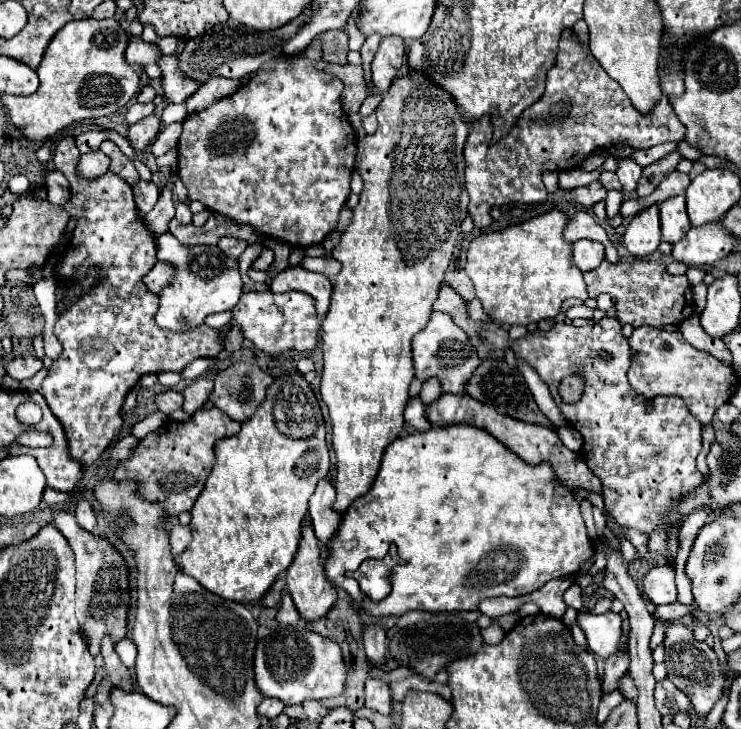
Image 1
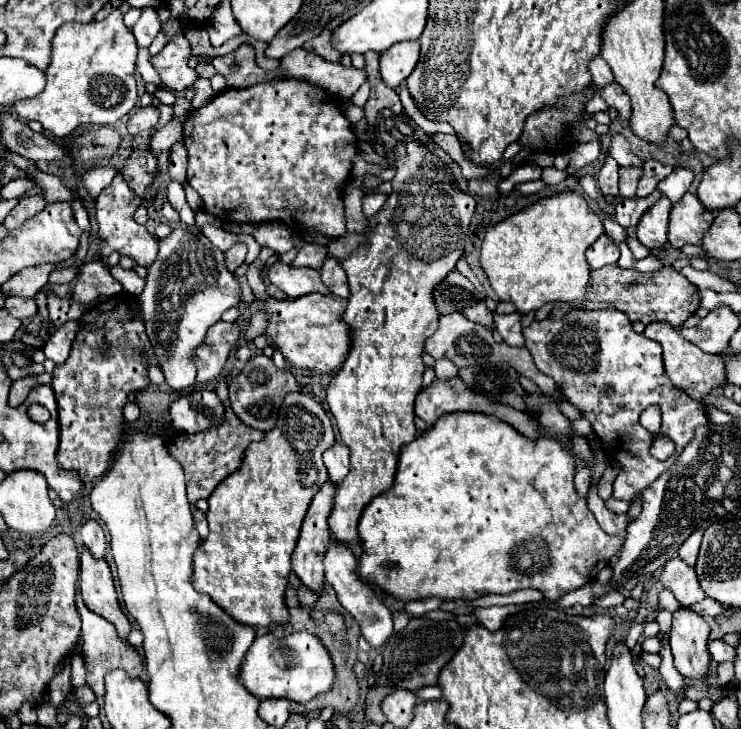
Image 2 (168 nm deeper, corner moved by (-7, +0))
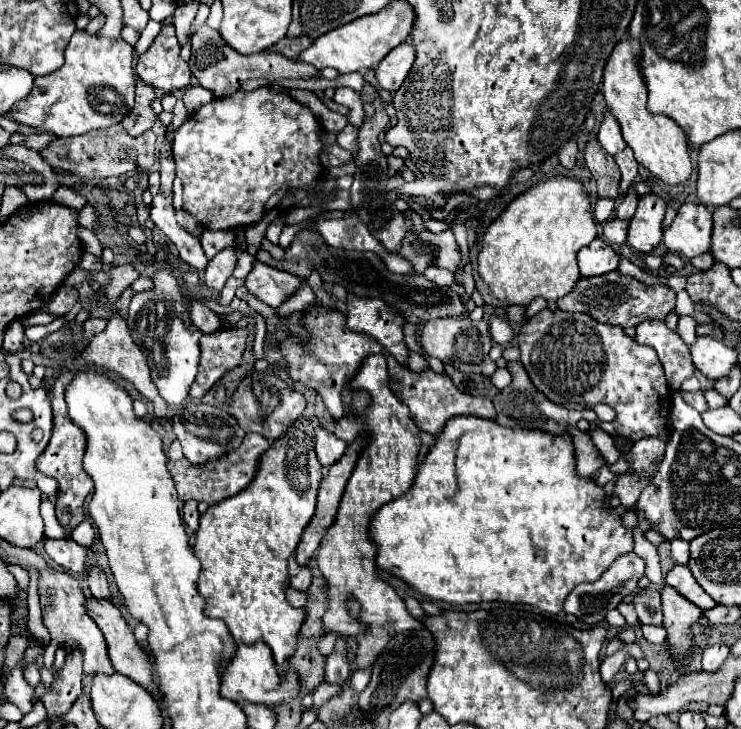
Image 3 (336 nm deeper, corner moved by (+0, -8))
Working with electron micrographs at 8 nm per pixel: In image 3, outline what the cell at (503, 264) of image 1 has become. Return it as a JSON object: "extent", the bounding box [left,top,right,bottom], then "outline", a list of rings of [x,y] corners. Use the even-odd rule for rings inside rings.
{"extent":[478,176,598,306],"outline":[[[554,176],[550,180],[534,184],[532,188],[516,196],[506,206],[506,210],[488,226],[484,234],[482,250],[478,254],[480,276],[490,286],[492,294],[498,300],[506,300],[508,304],[528,306],[538,296],[542,296],[544,300],[558,300],[564,294],[568,294],[572,286],[580,280],[576,254],[580,248],[590,244],[596,236],[598,232],[594,220],[594,206],[584,186],[574,178]]]}

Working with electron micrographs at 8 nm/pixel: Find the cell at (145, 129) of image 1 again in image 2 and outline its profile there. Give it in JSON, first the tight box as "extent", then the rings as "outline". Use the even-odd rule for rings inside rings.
{"extent":[127,108,159,134],"outline":[[[139,108],[127,122],[127,130],[129,134],[139,134],[143,130],[149,130],[149,128],[155,128],[159,122],[159,110],[157,108]]]}

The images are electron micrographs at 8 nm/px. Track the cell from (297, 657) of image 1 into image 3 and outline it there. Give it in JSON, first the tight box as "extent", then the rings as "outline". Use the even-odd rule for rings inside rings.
{"extent":[220,642,300,706],"outline":[[[256,642],[256,644],[238,644],[236,646],[236,654],[232,656],[232,660],[222,668],[222,684],[220,684],[220,694],[232,702],[236,702],[238,706],[244,706],[248,702],[254,704],[266,704],[266,706],[274,706],[280,702],[290,702],[300,694],[300,682],[298,682],[298,674],[296,672],[286,672],[280,674],[270,648],[264,642]]]}

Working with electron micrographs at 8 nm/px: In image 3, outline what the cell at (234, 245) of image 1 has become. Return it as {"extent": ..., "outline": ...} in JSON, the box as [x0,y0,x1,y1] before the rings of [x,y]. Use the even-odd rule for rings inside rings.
{"extent":[204,248,236,290],"outline":[[[224,248],[222,252],[218,252],[206,266],[204,272],[204,284],[212,290],[222,290],[226,280],[232,276],[236,266],[236,250],[234,248]]]}

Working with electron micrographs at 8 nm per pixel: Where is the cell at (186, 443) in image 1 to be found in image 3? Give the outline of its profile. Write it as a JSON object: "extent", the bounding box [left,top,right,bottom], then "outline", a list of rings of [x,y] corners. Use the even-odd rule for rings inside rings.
{"extent":[168,434,270,504],"outline":[[[246,434],[242,446],[234,452],[230,452],[228,456],[216,460],[216,462],[210,462],[208,466],[204,468],[198,468],[186,460],[180,460],[180,462],[168,462],[168,470],[174,478],[174,484],[176,484],[176,490],[178,490],[178,496],[182,502],[186,500],[198,500],[198,502],[206,502],[206,504],[218,504],[222,502],[222,498],[230,498],[230,496],[236,496],[240,490],[244,490],[252,476],[256,474],[258,470],[258,464],[260,464],[260,458],[262,454],[270,448],[270,442],[260,436],[260,434]]]}

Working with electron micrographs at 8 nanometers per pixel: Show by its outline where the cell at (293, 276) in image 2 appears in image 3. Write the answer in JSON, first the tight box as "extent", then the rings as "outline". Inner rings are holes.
{"extent":[244,262,300,308],"outline":[[[254,262],[250,274],[244,280],[244,286],[254,294],[260,302],[278,308],[298,286],[300,278],[266,266],[262,262]]]}

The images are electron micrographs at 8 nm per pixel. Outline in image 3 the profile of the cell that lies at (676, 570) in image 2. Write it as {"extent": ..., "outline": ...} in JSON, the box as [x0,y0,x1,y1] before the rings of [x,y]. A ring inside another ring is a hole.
{"extent":[666,564,718,610],"outline":[[[676,564],[676,566],[668,572],[668,576],[666,576],[666,584],[672,586],[672,588],[676,588],[684,598],[688,598],[690,602],[694,602],[696,606],[700,606],[700,608],[704,608],[704,610],[718,606],[716,600],[712,600],[712,598],[704,592],[704,588],[696,582],[696,578],[692,576],[692,572],[688,570],[686,564]]]}

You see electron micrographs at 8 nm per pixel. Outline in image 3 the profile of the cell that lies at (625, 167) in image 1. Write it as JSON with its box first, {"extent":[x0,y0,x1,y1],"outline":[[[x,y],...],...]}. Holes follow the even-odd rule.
{"extent":[598,112,626,156],"outline":[[[604,112],[604,120],[602,120],[602,126],[598,130],[598,140],[604,146],[604,150],[612,156],[626,148],[626,142],[622,140],[620,124],[616,122],[616,118],[610,112]]]}

